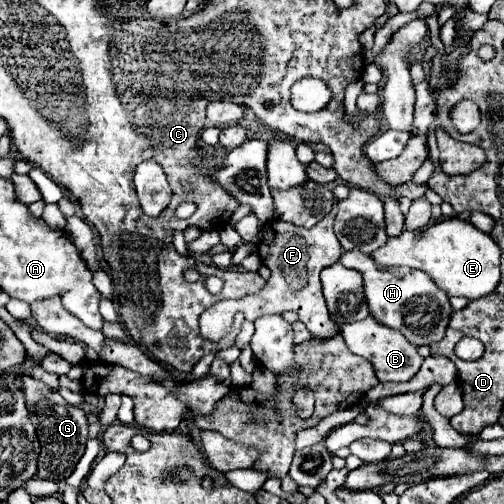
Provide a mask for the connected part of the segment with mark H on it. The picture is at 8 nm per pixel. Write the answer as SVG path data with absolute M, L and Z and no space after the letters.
M350 250L344 252L340 262L346 268L354 268L362 274L362 290L368 300L368 308L374 320L380 324L394 328L404 334L404 338L416 346L422 344L432 344L444 338L444 330L448 326L452 308L448 302L448 296L444 290L440 290L428 274L422 270L412 270L412 268L386 268L378 266L368 254L360 250Z

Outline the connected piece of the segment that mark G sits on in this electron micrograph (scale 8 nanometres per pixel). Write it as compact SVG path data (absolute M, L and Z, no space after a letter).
M24 376L24 394L30 412L30 420L38 432L40 440L40 458L38 458L38 476L48 480L64 480L72 474L74 466L84 454L86 440L88 440L88 414L68 404L58 392L50 390L42 380L32 376Z

